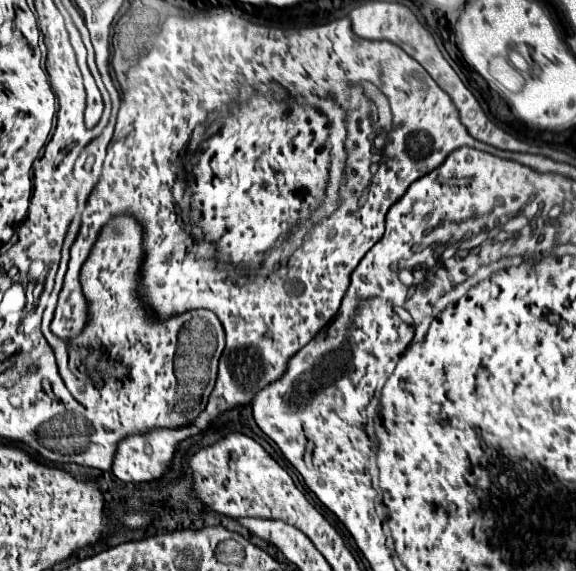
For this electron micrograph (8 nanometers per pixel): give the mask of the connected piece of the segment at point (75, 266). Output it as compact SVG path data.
M82 261L68 263L64 287L60 291L54 319L50 325L50 331L64 341L76 337L88 321L88 303L80 285L80 265Z

